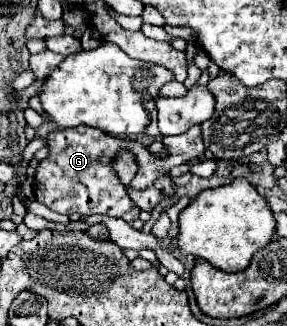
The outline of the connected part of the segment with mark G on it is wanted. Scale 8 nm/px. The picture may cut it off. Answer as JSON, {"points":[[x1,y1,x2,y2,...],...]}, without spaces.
{"points":[[200,125,190,127,182,135,174,137,164,137,162,141,174,141,174,145,168,145,170,155,166,159,154,159,154,155,138,141,132,139,114,139,108,137,106,133,92,129,92,127,74,127,74,129,64,129,64,131,54,131,48,137,48,149,50,155,40,161,34,177,34,195,36,201,44,203,48,209,62,213,62,215,78,215,80,219,86,219,88,215,108,215,108,217,118,217,124,221,134,221,140,215,140,209,130,201,126,187,118,179,116,171,112,169,114,157,118,151,130,151,136,157,138,171,136,177,132,179,134,189,146,189,152,185,160,175,164,175,168,169,186,163,188,159,198,157,204,153,204,143,202,143,202,129]]}

